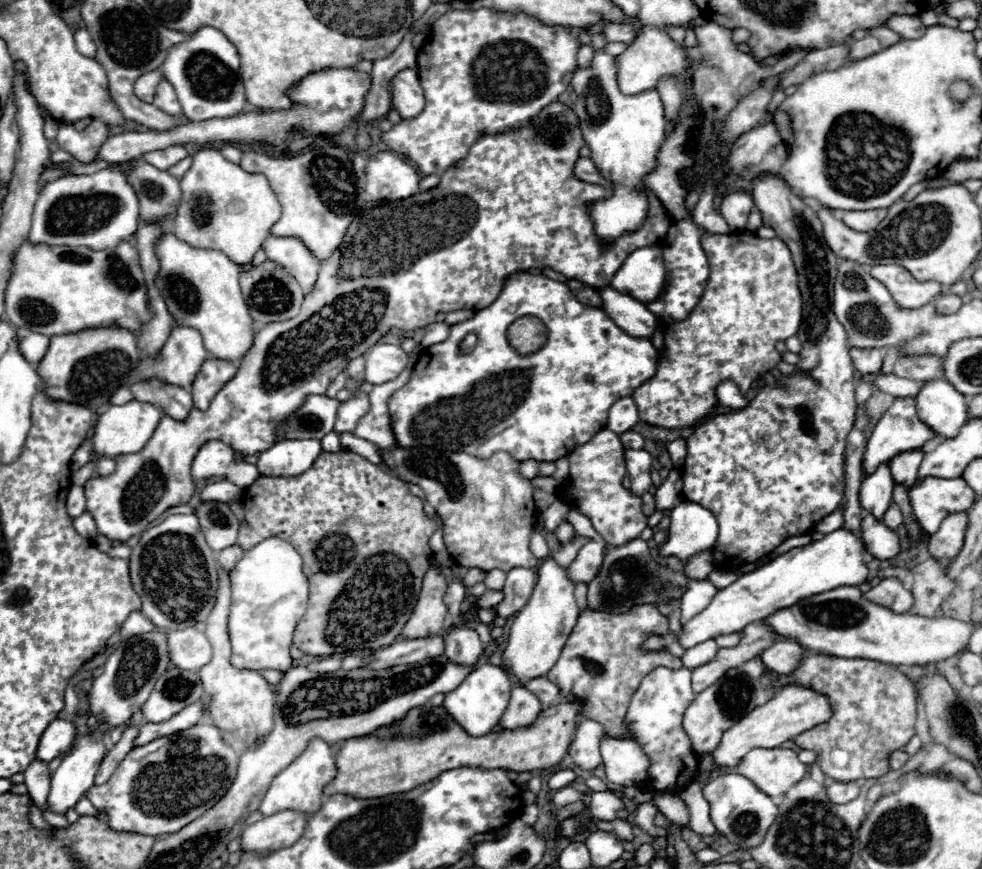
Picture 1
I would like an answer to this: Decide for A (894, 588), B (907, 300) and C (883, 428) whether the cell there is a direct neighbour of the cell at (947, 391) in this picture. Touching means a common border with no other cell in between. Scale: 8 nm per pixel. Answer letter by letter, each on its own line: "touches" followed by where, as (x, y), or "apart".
A: apart
B: apart
C: touches (921, 420)

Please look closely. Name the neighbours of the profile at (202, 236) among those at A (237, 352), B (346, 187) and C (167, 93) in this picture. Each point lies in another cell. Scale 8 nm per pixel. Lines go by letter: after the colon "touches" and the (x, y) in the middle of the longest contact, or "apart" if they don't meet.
A: touches (203, 247)
B: touches (271, 189)
C: apart

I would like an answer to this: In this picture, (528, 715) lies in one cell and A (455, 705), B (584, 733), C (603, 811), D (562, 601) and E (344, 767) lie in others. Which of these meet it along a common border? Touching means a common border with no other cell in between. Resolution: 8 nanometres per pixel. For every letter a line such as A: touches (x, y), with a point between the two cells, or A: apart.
A: touches (508, 703)
B: apart
C: apart
D: touches (519, 682)
E: touches (522, 725)

